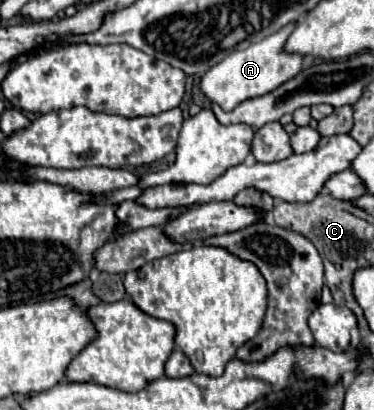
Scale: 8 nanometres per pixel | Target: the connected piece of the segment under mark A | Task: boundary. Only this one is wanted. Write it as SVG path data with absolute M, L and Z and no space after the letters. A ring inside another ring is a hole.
M295 22L289 26L283 26L279 32L263 38L261 42L255 42L253 46L245 50L235 50L227 58L223 58L219 64L215 64L201 80L201 90L203 94L219 104L225 112L233 110L241 102L249 98L257 98L263 94L269 94L277 86L285 84L289 78L295 78L303 70L303 56L301 54L289 54L285 52L285 40L293 32Z

